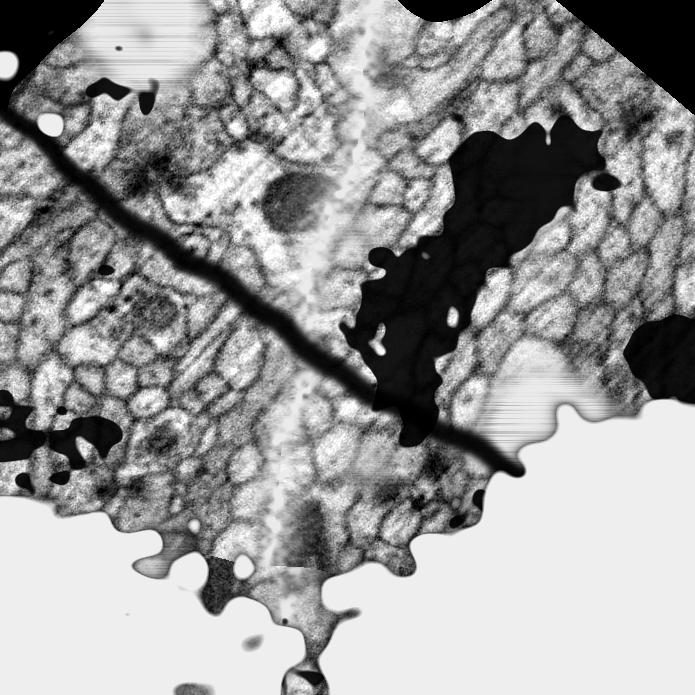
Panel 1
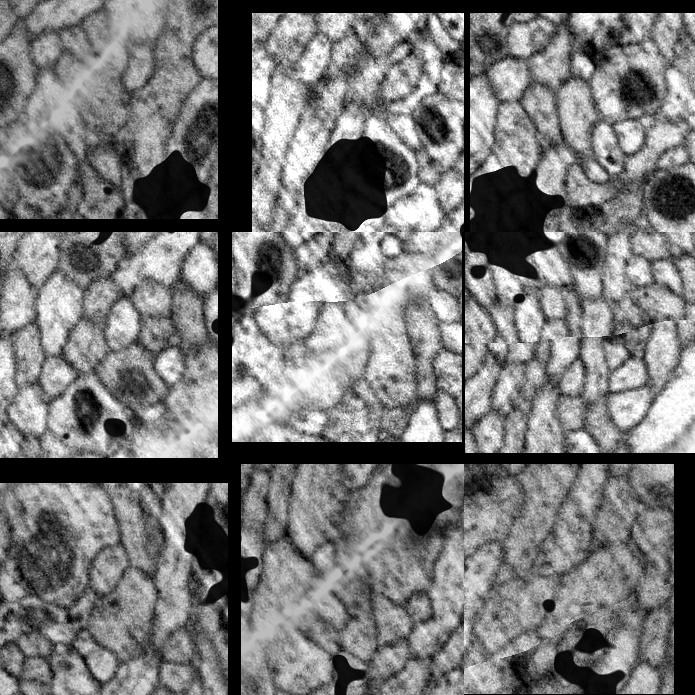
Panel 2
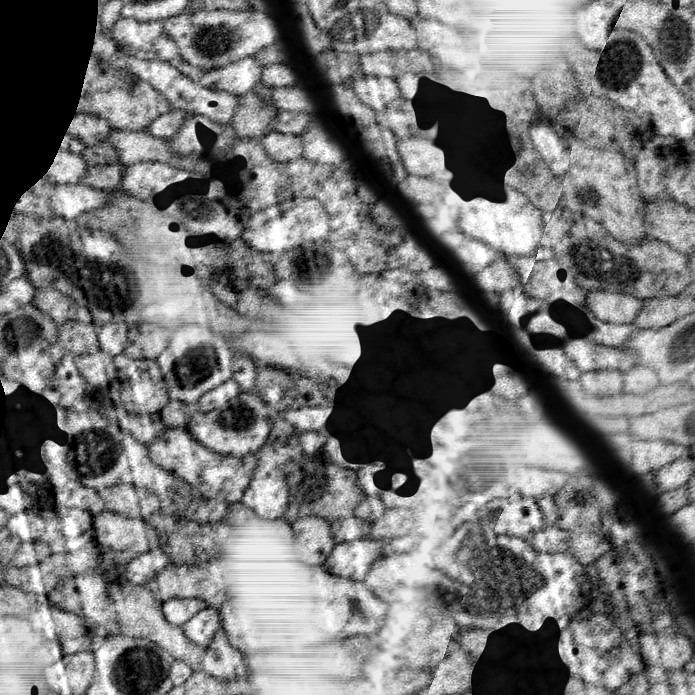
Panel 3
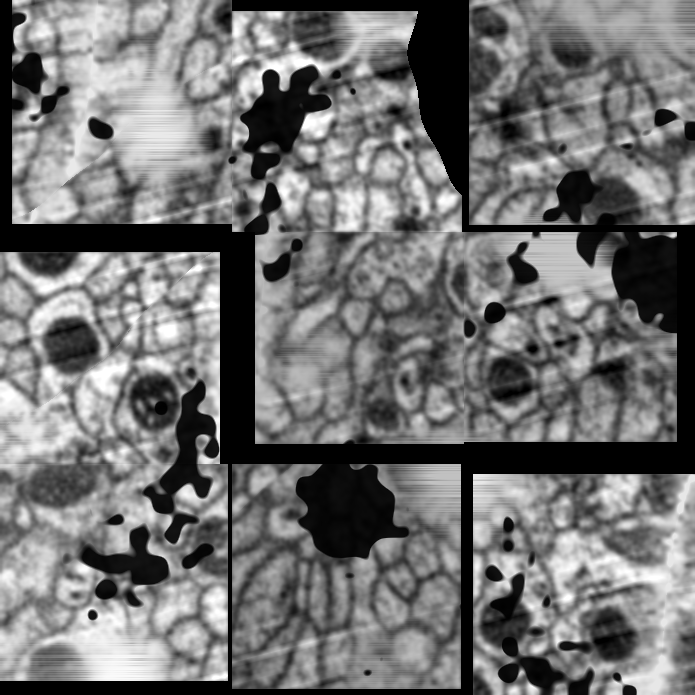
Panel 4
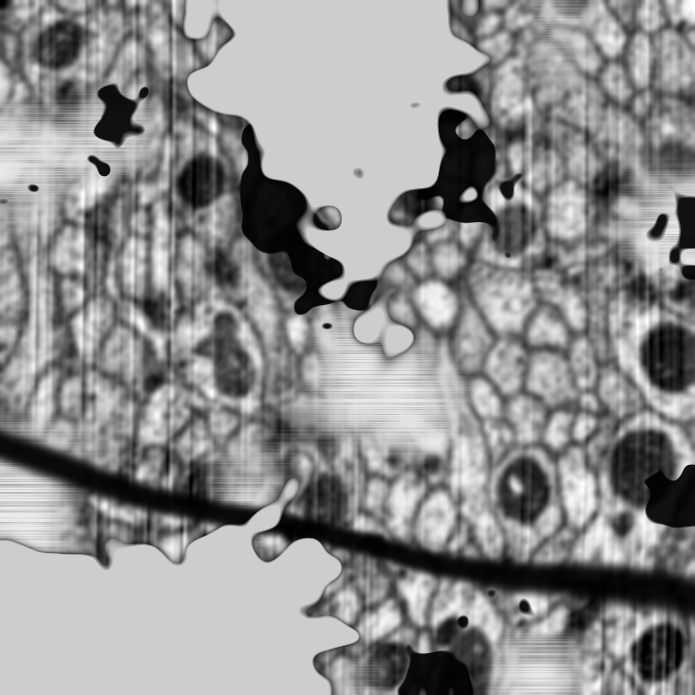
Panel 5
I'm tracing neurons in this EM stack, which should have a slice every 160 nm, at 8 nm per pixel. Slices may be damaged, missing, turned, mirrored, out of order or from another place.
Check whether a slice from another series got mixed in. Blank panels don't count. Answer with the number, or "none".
none

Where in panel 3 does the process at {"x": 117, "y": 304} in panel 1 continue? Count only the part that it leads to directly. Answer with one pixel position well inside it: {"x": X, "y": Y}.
{"x": 350, "y": 558}

